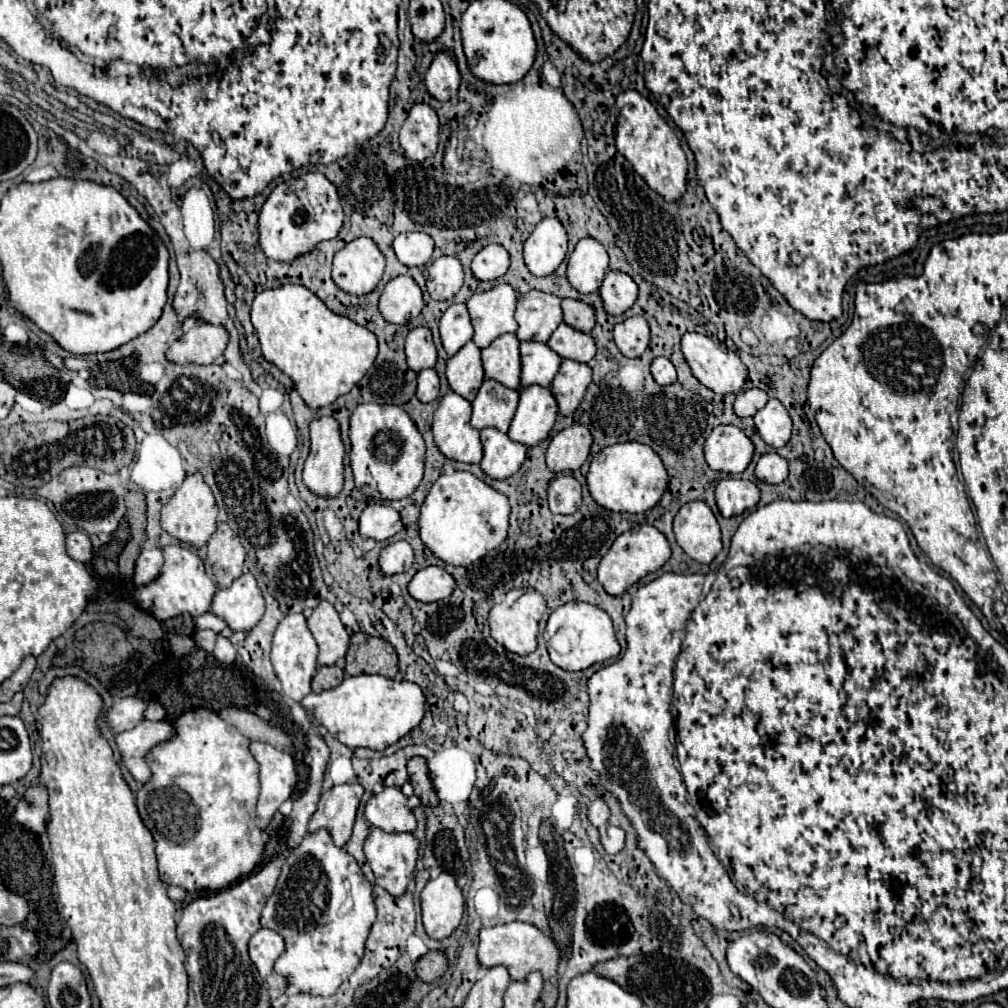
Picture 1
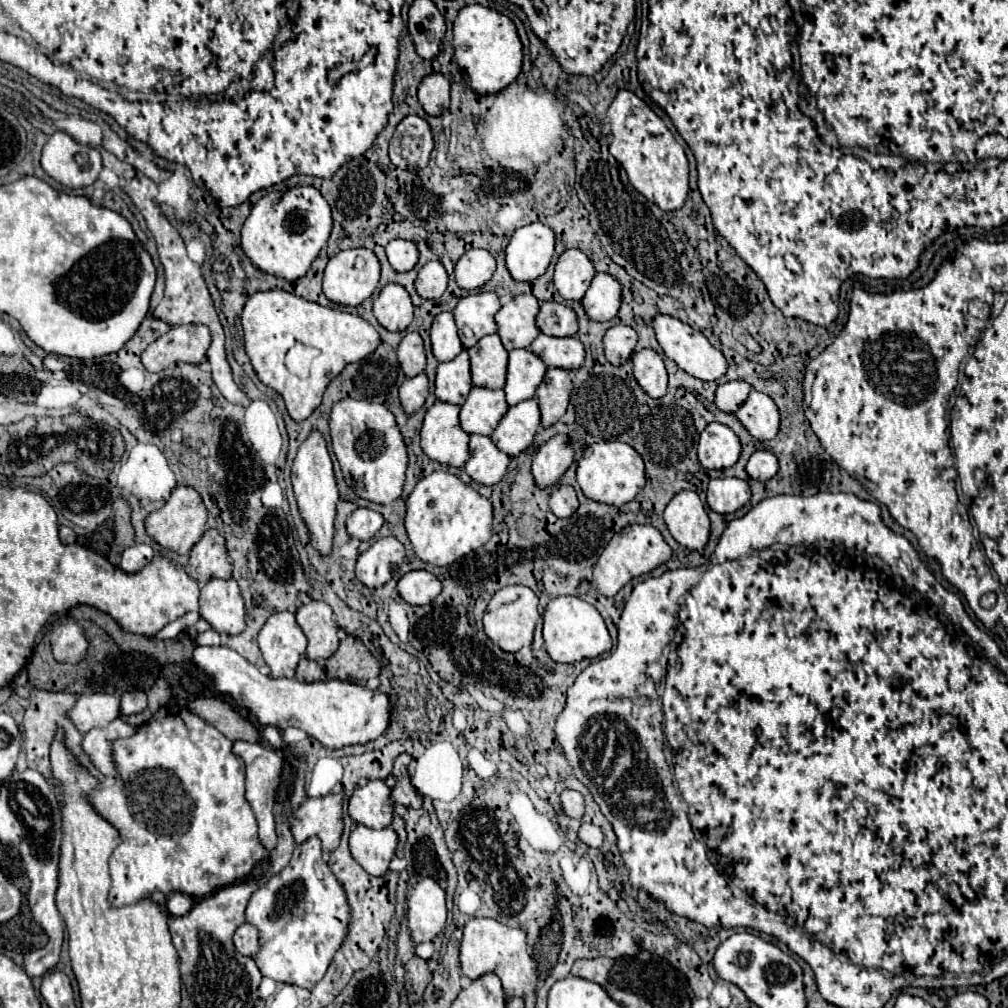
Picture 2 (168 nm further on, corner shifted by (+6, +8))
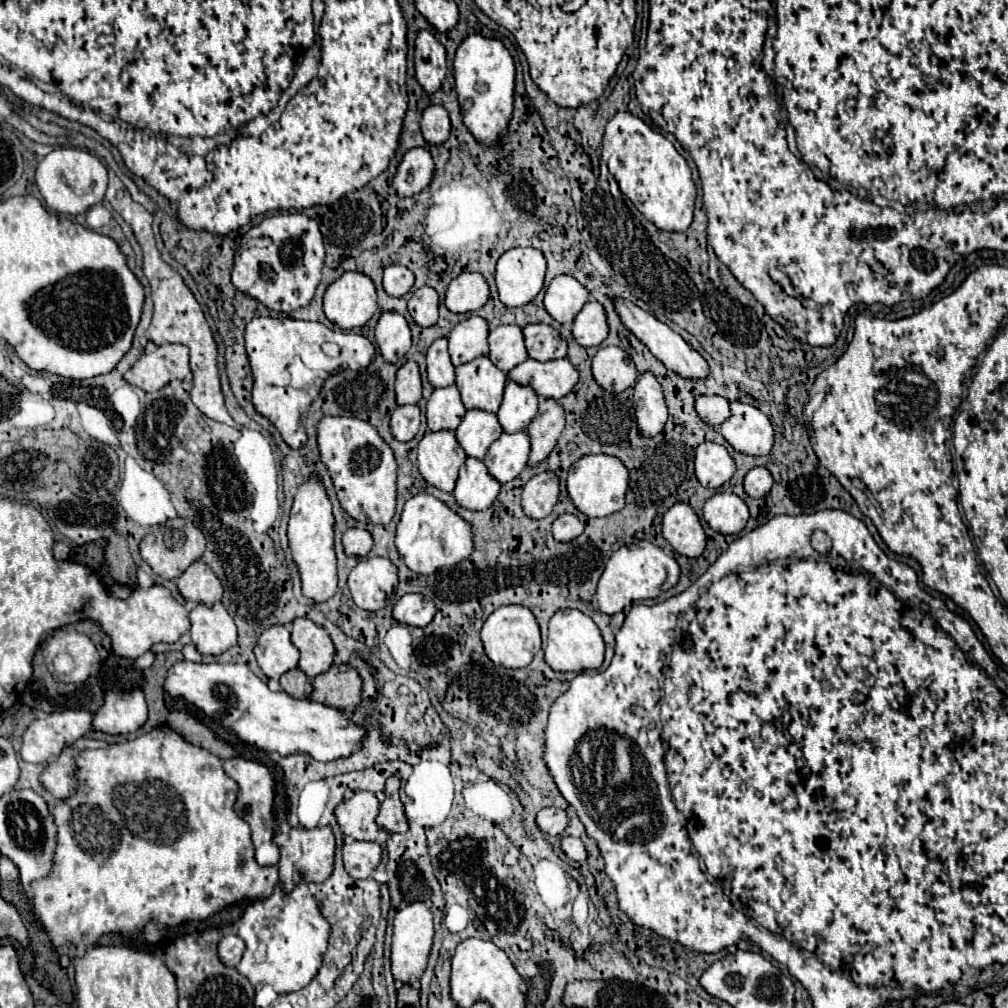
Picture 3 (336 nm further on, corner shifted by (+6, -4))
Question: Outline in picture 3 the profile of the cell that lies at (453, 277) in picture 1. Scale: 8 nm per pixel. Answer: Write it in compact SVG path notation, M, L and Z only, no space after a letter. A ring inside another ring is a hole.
M422 287L412 293L408 301L408 313L420 327L432 327L438 321L438 295L432 287Z

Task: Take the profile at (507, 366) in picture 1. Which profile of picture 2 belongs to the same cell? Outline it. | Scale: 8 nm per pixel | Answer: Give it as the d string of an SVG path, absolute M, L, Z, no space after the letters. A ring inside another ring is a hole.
M486 335L474 347L468 349L472 365L472 383L478 387L502 389L506 383L508 351L504 349L500 335Z

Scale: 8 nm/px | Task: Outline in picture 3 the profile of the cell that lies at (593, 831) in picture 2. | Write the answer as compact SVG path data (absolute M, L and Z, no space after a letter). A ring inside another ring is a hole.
M562 837L560 849L562 849L570 859L574 859L574 861L584 861L584 859L586 859L584 845L582 845L580 839L576 839L576 837Z

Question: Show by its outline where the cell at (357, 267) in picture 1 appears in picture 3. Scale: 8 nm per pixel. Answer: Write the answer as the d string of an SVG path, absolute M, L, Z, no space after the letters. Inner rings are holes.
M344 273L326 289L324 313L340 329L364 327L376 309L376 289L364 273Z

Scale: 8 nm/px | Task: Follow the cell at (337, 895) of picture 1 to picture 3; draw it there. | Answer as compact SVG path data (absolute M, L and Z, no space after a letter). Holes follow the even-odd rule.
M298 883L290 895L278 885L266 901L250 903L242 917L232 925L232 933L246 943L244 957L236 969L254 985L254 989L272 985L276 993L300 991L320 969L328 945L328 931L328 921L320 915L316 899L308 895L306 883Z

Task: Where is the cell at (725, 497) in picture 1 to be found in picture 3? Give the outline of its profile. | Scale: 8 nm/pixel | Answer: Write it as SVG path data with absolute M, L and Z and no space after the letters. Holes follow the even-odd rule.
M718 493L704 503L704 519L710 529L734 535L740 533L748 521L748 507L746 503L734 493Z

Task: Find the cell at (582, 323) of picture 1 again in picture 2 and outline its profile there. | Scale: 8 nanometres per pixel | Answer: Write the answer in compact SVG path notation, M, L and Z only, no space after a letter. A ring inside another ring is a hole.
M544 301L538 315L540 331L554 337L568 337L578 333L576 311L558 301Z

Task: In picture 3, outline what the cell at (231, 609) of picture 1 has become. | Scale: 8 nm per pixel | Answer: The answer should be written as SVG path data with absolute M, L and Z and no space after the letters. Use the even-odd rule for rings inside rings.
M216 603L212 607L196 605L190 611L190 623L192 623L190 637L192 637L192 643L196 645L200 655L214 655L216 657L236 645L236 625L232 623L232 617L228 615L228 611L224 611L222 603Z

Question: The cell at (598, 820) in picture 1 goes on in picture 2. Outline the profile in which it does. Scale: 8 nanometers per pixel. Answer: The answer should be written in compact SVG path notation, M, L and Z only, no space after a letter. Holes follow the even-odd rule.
M566 789L566 791L562 791L560 801L562 801L562 809L568 817L580 819L584 815L584 797L582 797L582 793Z

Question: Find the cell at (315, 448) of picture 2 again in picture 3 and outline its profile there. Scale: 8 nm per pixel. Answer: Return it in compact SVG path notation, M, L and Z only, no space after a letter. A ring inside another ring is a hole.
M316 475L298 489L288 521L288 545L302 581L302 595L312 603L324 603L336 595L336 555L334 555L334 515L332 505Z

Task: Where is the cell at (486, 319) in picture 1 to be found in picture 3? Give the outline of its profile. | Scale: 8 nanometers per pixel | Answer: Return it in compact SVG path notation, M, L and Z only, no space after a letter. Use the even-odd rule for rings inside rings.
M478 315L460 321L448 335L448 353L454 367L488 353L488 323Z

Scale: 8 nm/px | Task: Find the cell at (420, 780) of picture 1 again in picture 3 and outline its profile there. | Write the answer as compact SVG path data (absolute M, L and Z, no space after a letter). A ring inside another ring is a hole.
M390 777L384 787L386 799L380 803L380 813L376 817L376 825L388 833L408 831L408 821L404 815L404 805L398 797L398 789L400 789L400 779Z

